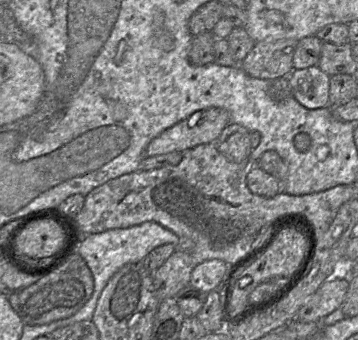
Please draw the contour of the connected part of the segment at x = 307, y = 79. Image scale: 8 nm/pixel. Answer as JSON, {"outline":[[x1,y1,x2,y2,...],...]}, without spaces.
{"outline":[[318,66,304,69,293,69,287,76,291,96,307,109,318,109,329,106,329,79]]}

